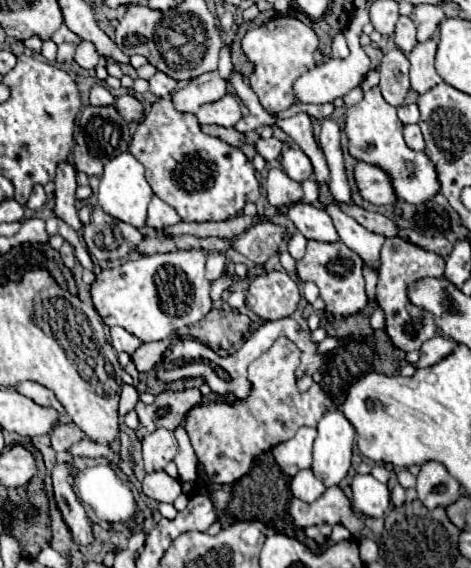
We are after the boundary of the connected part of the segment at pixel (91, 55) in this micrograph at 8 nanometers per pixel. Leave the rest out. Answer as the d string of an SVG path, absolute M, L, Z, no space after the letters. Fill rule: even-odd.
M82 41L80 45L78 45L78 49L76 49L76 63L80 65L80 67L84 67L84 69L96 69L96 65L98 65L98 61L100 61L100 53L98 53L98 49L90 43L90 41Z

